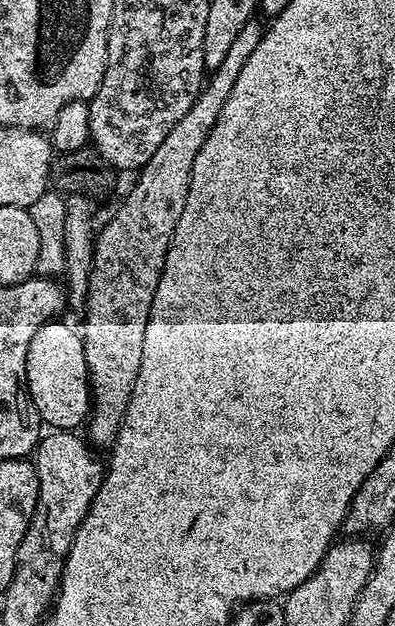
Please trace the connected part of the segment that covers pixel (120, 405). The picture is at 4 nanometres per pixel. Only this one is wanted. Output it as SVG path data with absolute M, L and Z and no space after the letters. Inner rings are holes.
M252 19L237 31L237 39L229 46L221 67L210 70L199 97L177 119L177 123L165 135L165 140L157 151L153 151L153 159L138 170L135 186L123 197L123 202L115 209L115 214L98 230L95 238L95 254L91 264L91 274L87 280L87 299L82 310L83 329L81 336L85 347L85 363L87 377L91 380L91 412L85 422L85 437L96 450L106 450L115 444L121 419L129 407L129 399L133 395L133 383L137 383L137 371L141 371L141 350L145 347L145 327L149 323L149 311L153 307L153 295L157 291L157 283L161 279L161 271L165 267L165 255L169 251L169 243L173 231L177 227L177 219L181 219L181 211L185 211L185 199L189 195L189 179L193 171L193 159L197 151L205 143L211 128L221 115L221 107L225 107L225 99L229 99L229 91L233 91L233 83L237 83L237 75L241 75L241 67L245 67L245 59L253 55L257 43L263 38L264 22Z

